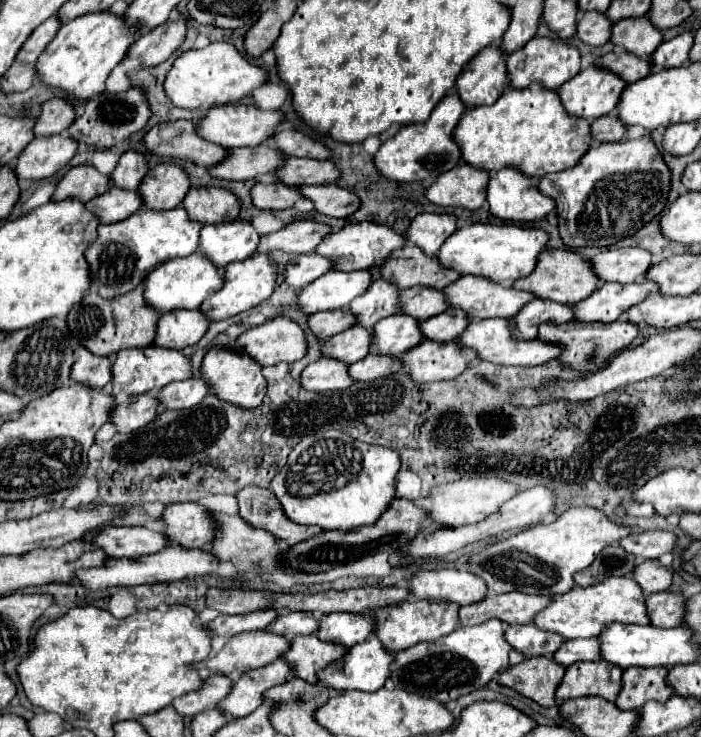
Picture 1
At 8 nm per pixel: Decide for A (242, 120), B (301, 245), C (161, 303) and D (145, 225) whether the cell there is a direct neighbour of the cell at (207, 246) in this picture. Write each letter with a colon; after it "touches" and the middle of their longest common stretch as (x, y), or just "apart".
A: apart
B: touches (258, 243)
C: touches (210, 259)
D: touches (199, 236)

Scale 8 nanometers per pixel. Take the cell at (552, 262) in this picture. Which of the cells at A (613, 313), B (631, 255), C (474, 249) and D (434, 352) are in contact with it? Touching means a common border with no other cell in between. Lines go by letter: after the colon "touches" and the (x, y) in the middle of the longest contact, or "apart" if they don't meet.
A: touches (587, 296)
B: touches (594, 271)
C: touches (532, 271)
D: apart

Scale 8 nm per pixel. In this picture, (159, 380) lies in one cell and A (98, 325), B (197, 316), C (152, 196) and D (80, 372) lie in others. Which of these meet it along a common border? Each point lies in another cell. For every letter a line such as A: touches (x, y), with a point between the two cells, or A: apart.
A: touches (133, 347)
B: touches (169, 348)
C: apart
D: touches (111, 372)

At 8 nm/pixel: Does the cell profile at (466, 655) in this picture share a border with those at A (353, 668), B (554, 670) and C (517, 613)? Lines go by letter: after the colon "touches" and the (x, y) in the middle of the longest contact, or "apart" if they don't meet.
A: touches (389, 669)
B: touches (502, 670)
C: touches (484, 621)

